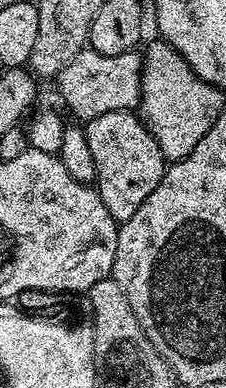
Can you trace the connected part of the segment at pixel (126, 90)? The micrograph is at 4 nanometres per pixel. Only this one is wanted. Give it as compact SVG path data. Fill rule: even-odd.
M89 47L81 49L72 63L58 73L56 84L63 103L74 116L71 118L82 123L108 115L108 111L137 110L142 99L142 53L100 55L100 51Z

